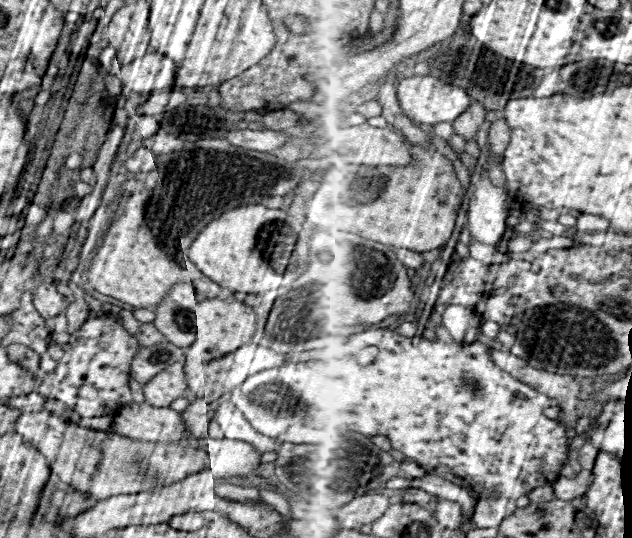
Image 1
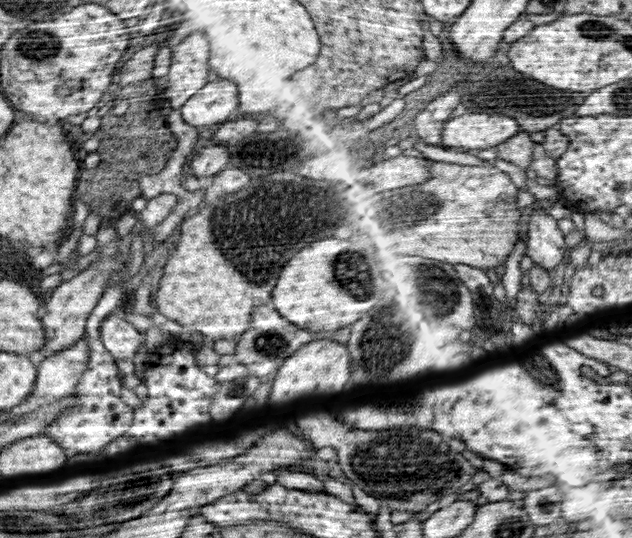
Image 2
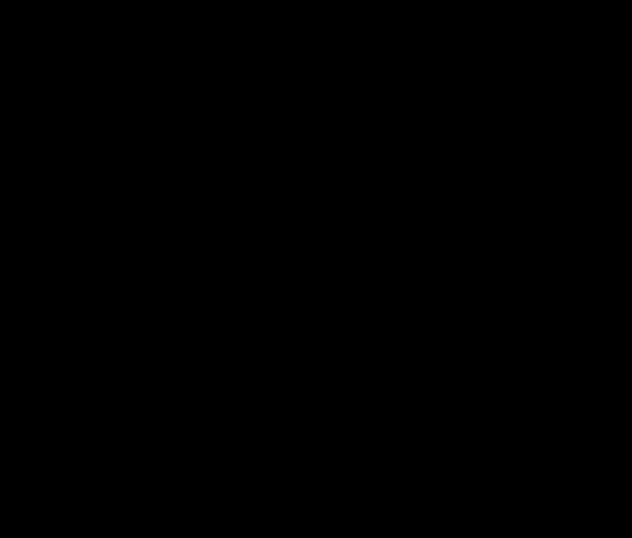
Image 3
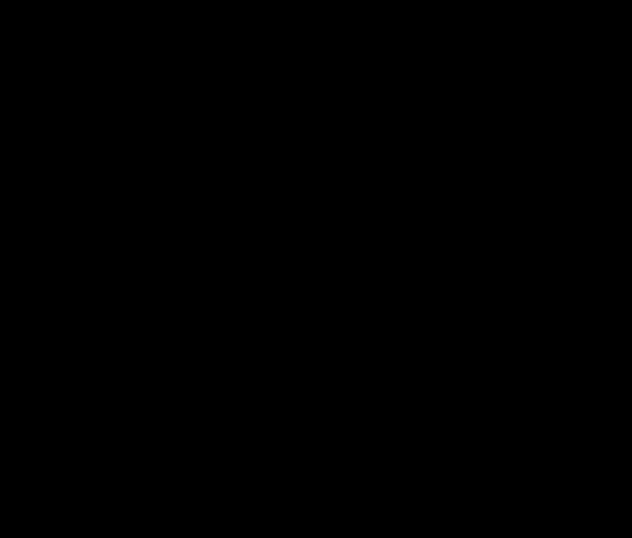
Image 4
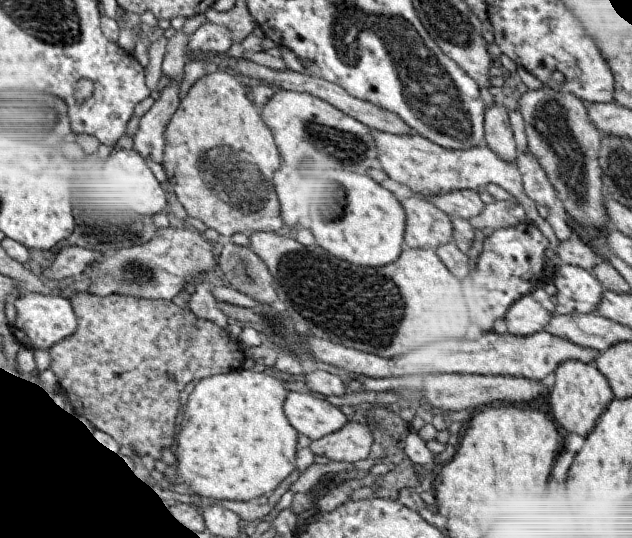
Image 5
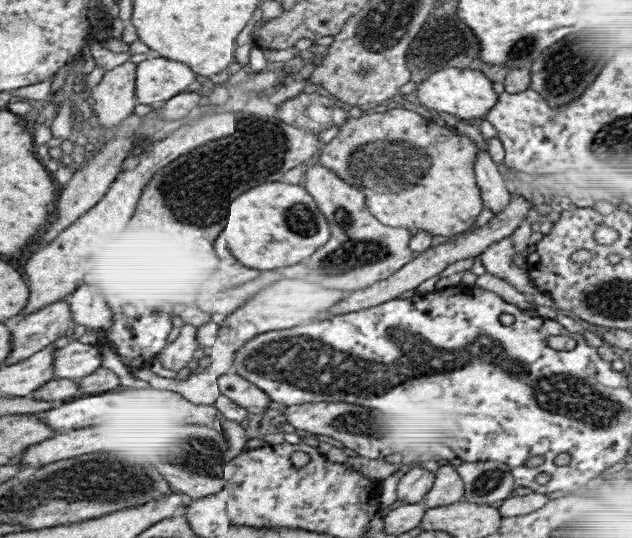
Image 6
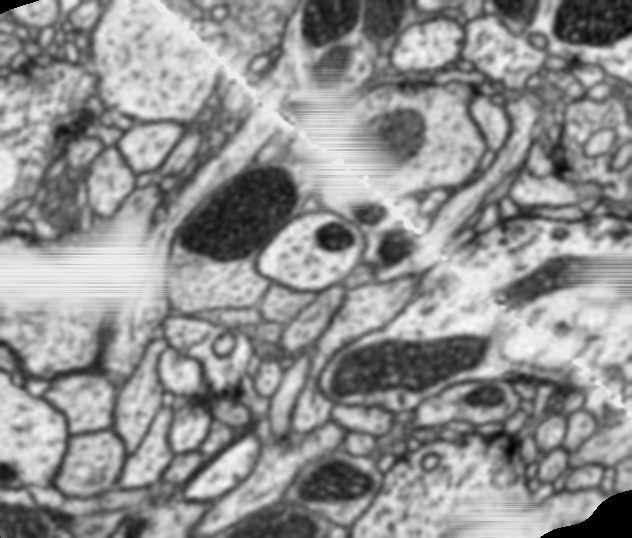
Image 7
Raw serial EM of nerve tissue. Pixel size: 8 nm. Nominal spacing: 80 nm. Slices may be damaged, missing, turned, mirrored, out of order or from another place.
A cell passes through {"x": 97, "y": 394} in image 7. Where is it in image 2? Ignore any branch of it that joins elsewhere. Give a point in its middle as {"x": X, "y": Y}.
{"x": 12, "y": 320}

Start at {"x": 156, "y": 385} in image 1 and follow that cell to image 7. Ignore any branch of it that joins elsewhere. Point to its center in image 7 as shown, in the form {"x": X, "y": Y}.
{"x": 307, "y": 326}

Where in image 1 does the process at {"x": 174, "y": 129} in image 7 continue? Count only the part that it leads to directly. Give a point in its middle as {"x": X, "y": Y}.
{"x": 153, "y": 72}

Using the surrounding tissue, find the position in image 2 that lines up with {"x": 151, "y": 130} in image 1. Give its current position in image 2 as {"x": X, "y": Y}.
{"x": 216, "y": 166}

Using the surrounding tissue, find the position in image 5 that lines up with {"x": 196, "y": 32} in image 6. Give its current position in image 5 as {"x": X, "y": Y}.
{"x": 252, "y": 420}

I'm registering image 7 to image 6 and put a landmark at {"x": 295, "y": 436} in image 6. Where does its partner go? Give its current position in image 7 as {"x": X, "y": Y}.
{"x": 420, "y": 441}

